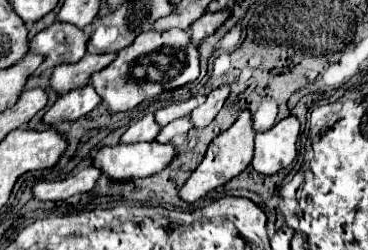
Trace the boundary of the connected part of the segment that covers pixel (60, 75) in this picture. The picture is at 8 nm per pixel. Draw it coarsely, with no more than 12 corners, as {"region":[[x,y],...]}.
{"region":[[85,55],[71,65],[57,65],[51,89],[63,95],[85,87],[91,73],[115,59],[109,55]]}

